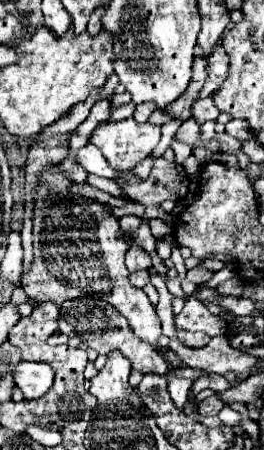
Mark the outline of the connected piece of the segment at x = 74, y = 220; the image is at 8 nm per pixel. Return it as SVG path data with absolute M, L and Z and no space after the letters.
M51 167L49 171L45 171L41 175L39 185L37 185L37 193L35 193L33 263L31 263L31 269L21 277L21 287L27 293L27 297L33 301L33 305L49 301L49 303L55 303L57 307L61 307L65 301L75 299L75 297L103 299L109 305L115 305L115 309L123 317L127 317L129 327L133 329L133 333L139 339L147 341L151 347L155 347L161 353L161 357L167 359L171 369L179 369L181 359L177 359L175 351L167 351L167 349L161 349L157 345L157 341L161 337L162 325L159 317L157 317L157 311L155 311L153 303L143 293L143 289L133 287L129 283L129 271L125 267L125 251L127 249L129 247L127 247L127 243L123 239L123 231L119 229L117 219L111 217L109 213L105 213L97 201L69 193L69 179L65 175L61 175L61 171L57 167Z

